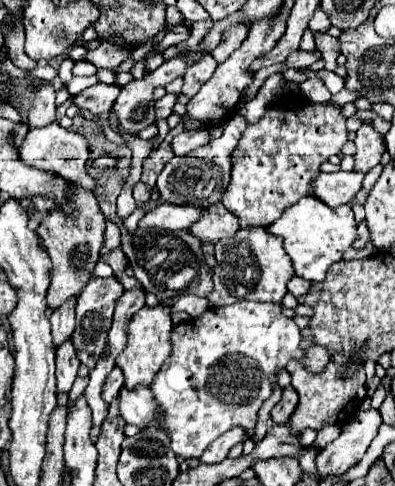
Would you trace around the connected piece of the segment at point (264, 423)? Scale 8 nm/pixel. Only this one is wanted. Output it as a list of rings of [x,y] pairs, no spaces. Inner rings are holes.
[[[275,384],[273,386],[273,392],[271,392],[271,396],[263,402],[263,406],[261,406],[261,410],[259,410],[259,422],[257,422],[257,432],[255,432],[255,436],[251,438],[253,442],[259,442],[263,436],[265,436],[265,432],[271,428],[271,408],[279,402],[279,398],[281,398],[281,386],[279,384]]]

